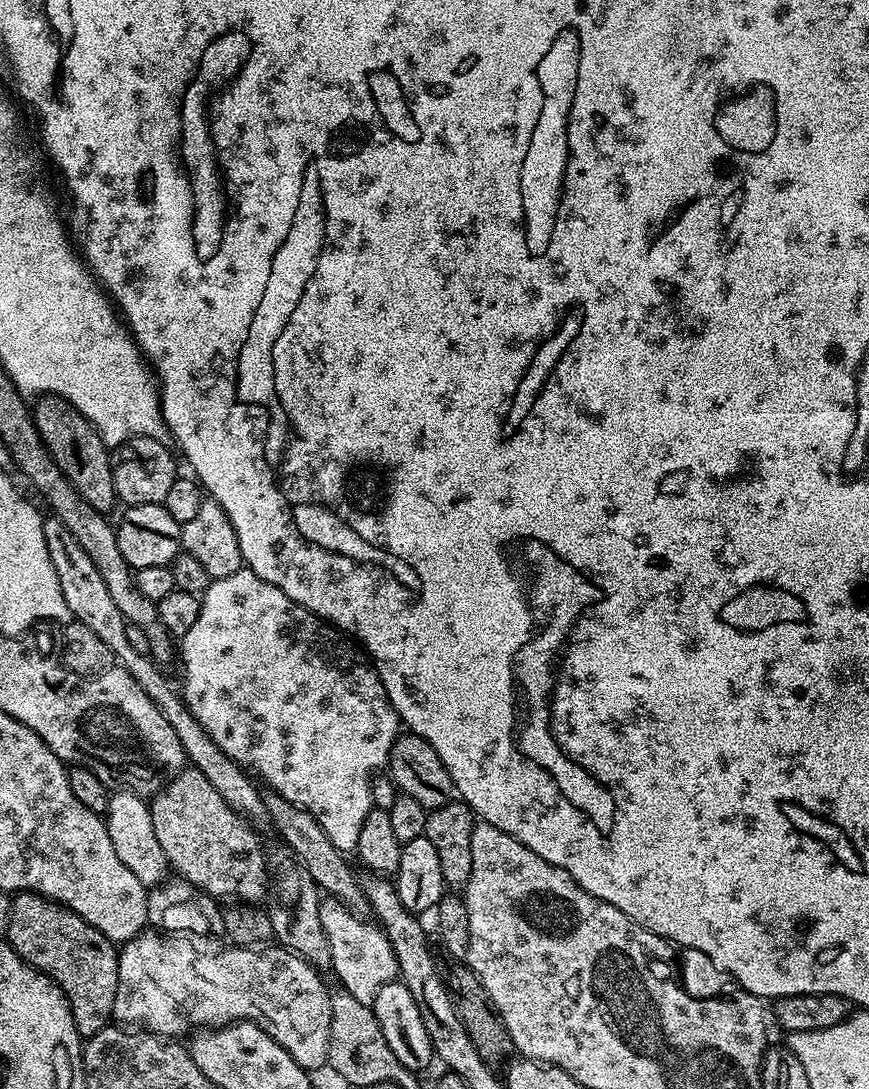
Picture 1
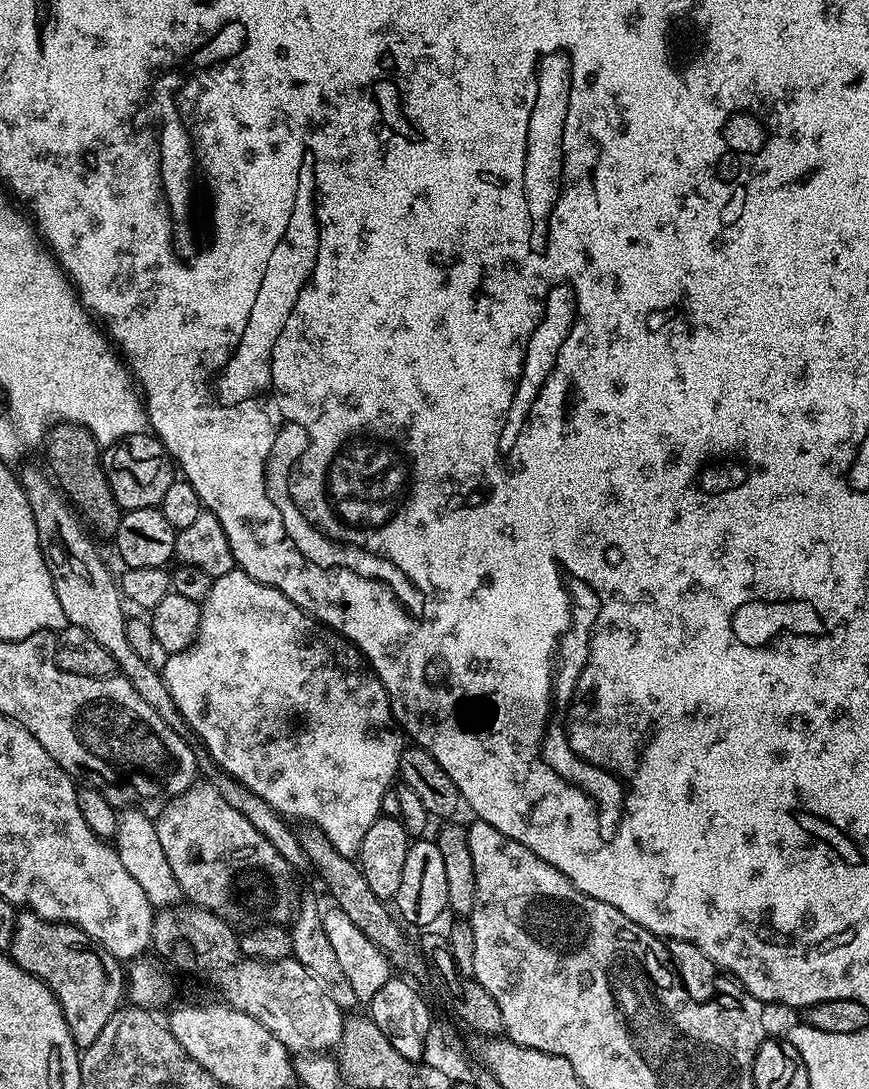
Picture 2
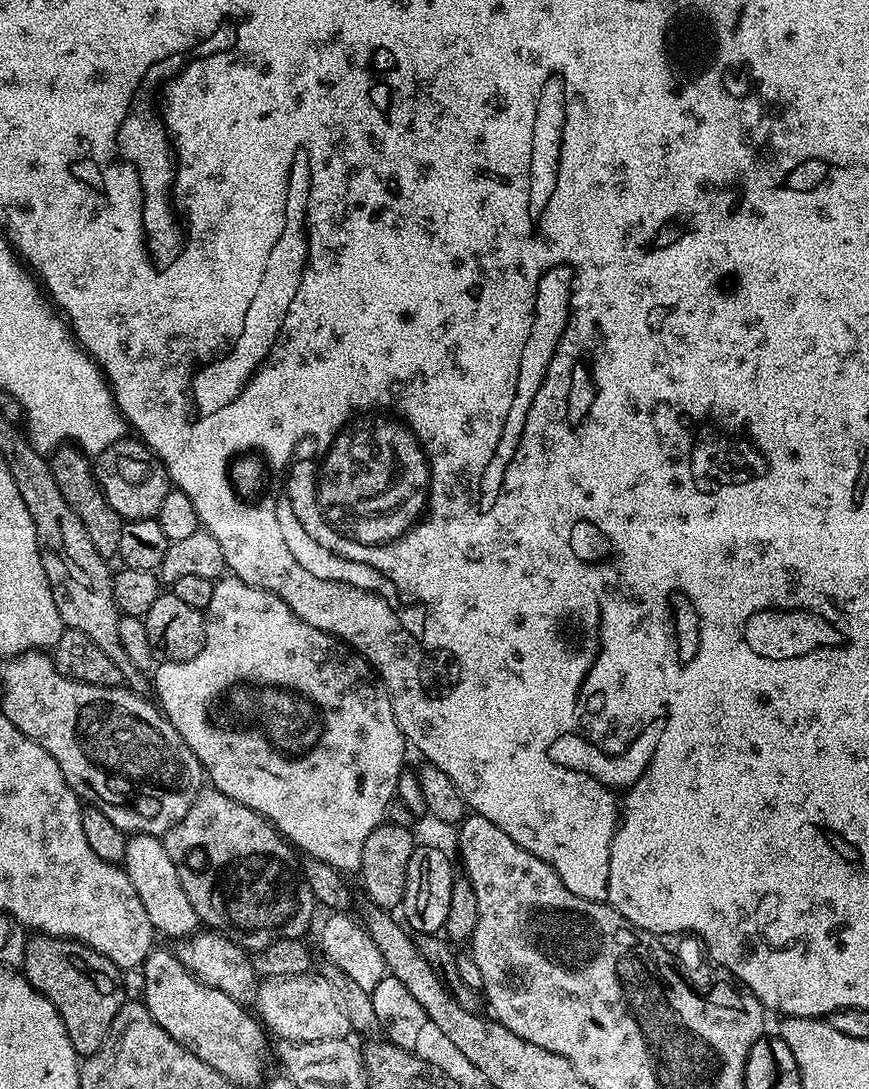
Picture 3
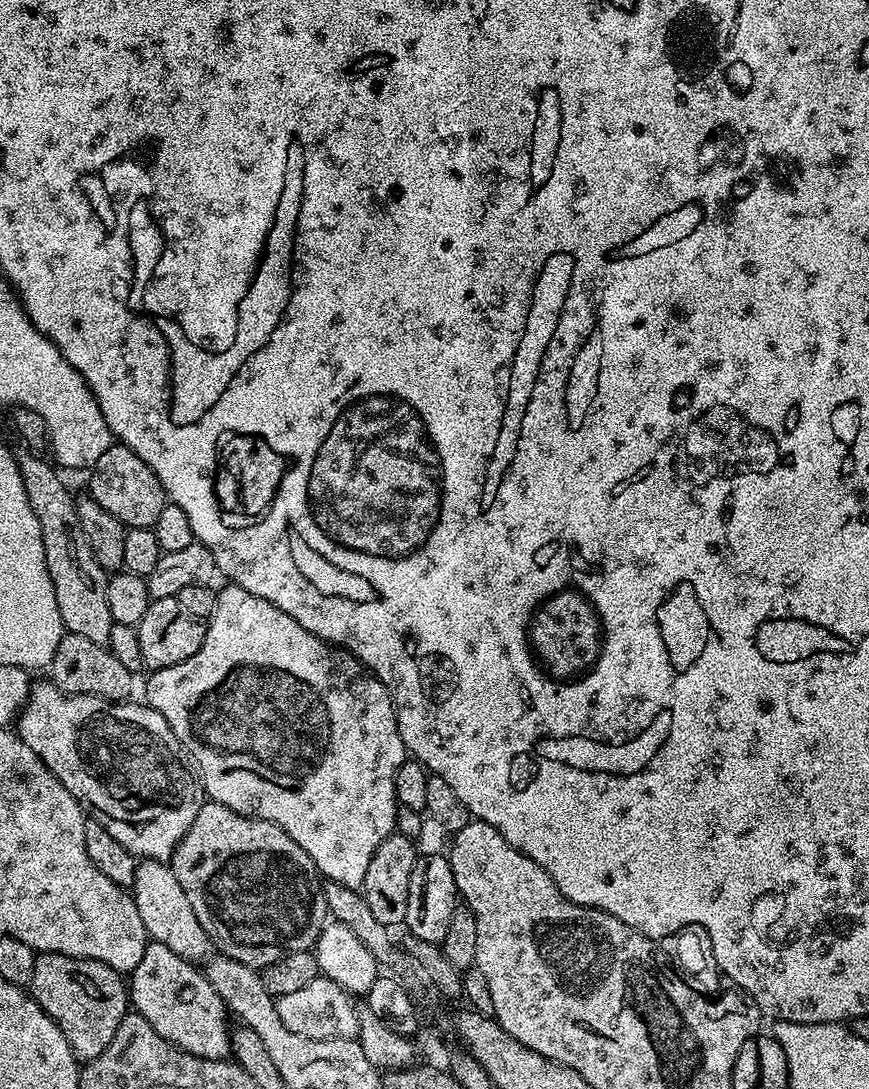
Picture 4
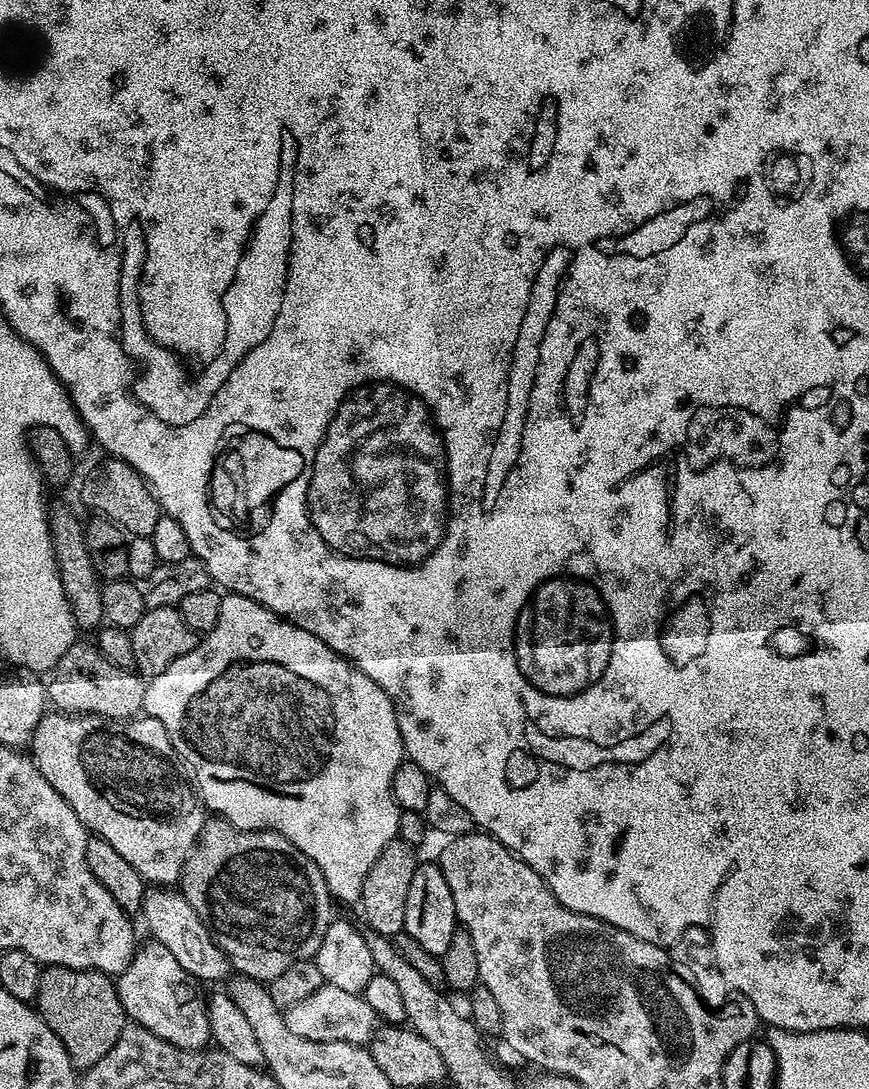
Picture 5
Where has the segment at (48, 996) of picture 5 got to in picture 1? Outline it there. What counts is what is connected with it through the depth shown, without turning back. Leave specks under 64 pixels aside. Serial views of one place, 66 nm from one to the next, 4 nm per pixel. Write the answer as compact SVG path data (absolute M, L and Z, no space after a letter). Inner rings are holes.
M17 892L12 896L12 909L10 910L10 926L6 933L6 942L13 948L21 958L32 968L37 968L42 974L46 974L59 984L63 990L64 996L68 1000L68 1005L72 1008L72 1017L74 1018L74 1026L81 1037L87 1038L98 1034L98 1030L109 1027L110 1017L112 1015L112 1007L114 1006L114 994L118 994L118 948L112 941L108 940L94 926L87 924L80 916L75 916L71 910L62 904L57 904L55 900L47 900L44 896L39 896L36 892Z

